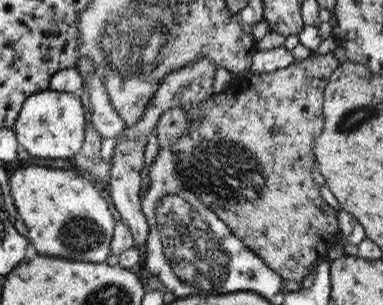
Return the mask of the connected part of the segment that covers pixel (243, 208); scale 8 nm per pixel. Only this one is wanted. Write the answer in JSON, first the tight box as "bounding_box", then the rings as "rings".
{"bounding_box":[172,52,339,283],"rings":[[[334,52],[328,54],[312,53],[308,58],[297,61],[286,68],[276,69],[274,72],[260,72],[255,69],[240,74],[240,79],[236,84],[231,84],[227,89],[218,94],[210,96],[206,100],[198,101],[186,106],[182,106],[183,112],[190,112],[192,118],[196,120],[194,127],[190,127],[188,133],[184,133],[180,139],[172,143],[172,156],[176,160],[176,170],[180,174],[180,180],[186,184],[188,190],[192,190],[202,204],[206,204],[222,222],[224,222],[233,234],[255,255],[264,259],[269,268],[278,274],[282,280],[295,280],[302,283],[316,266],[316,260],[320,258],[320,252],[328,252],[337,244],[339,227],[337,219],[334,218],[334,210],[328,206],[326,200],[320,194],[320,185],[314,182],[312,176],[312,165],[316,164],[314,154],[314,139],[323,131],[324,128],[324,88],[329,81],[329,77],[339,65],[338,58]]]}

